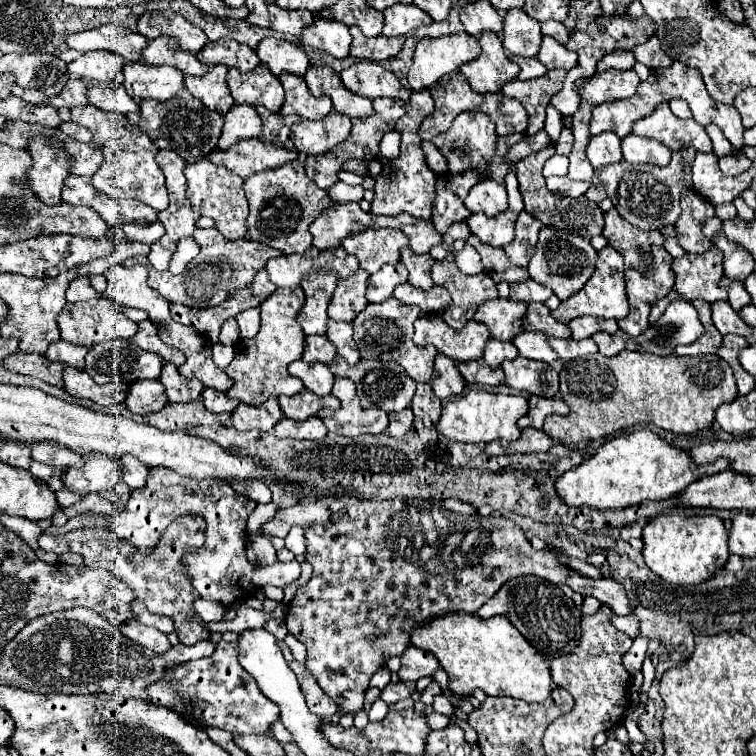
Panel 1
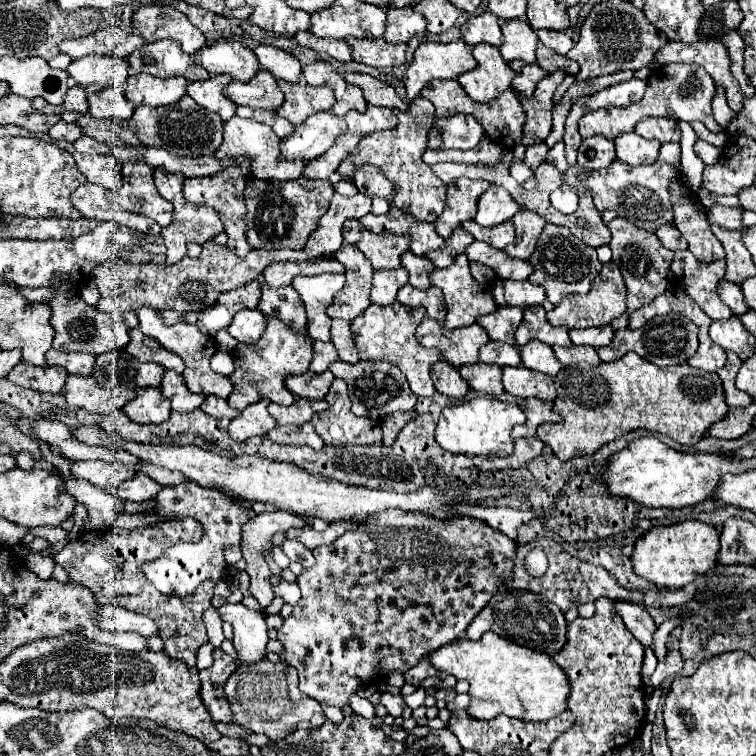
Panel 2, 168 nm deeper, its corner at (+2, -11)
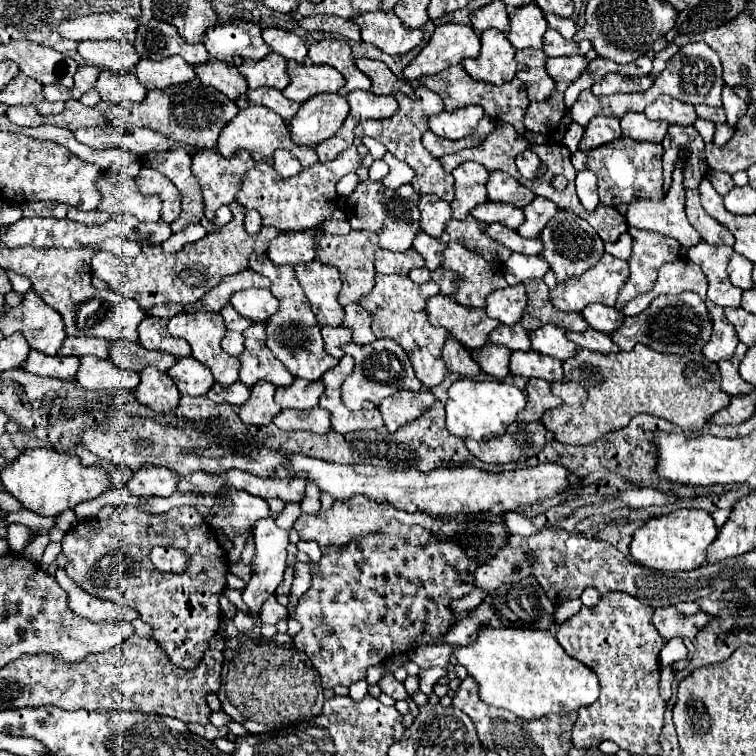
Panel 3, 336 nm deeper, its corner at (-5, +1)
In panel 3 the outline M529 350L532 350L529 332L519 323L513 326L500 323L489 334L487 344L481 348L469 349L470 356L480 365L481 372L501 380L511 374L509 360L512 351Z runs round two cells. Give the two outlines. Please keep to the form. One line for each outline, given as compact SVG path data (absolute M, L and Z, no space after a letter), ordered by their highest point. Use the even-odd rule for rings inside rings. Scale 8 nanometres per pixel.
M500 323L495 330L489 334L491 344L504 345L509 351L529 352L532 350L529 332L517 323L508 326Z
M487 342L481 348L469 349L470 356L480 365L481 372L493 377L503 379L511 374L509 367L510 355L508 347Z

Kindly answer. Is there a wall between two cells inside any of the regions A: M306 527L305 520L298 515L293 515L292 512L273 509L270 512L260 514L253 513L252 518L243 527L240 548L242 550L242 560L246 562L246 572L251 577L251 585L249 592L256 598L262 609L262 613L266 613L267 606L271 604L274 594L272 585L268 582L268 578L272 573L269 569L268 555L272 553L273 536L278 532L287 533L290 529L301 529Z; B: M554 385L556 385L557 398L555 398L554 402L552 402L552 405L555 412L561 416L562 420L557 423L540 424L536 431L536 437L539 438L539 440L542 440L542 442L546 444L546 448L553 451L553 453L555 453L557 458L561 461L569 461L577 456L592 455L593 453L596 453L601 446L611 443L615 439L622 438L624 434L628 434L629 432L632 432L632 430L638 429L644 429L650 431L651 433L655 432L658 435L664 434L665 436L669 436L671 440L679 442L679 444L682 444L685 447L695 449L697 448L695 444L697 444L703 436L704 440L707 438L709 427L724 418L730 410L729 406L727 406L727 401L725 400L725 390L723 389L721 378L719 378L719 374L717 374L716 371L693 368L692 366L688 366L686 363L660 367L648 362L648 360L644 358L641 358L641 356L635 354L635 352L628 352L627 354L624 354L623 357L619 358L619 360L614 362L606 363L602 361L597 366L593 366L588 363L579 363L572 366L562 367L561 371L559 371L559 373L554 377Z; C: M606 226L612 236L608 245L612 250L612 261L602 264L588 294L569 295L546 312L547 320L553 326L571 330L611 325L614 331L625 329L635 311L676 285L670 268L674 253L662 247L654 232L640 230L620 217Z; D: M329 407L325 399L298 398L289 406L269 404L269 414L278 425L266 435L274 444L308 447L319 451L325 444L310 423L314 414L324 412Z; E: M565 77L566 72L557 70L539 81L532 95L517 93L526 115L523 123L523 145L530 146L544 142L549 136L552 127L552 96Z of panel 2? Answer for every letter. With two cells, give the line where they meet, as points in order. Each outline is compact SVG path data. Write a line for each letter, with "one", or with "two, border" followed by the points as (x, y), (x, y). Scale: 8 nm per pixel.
A: one
B: one
C: two, border (612, 260), (620, 270), (625, 286), (626, 308), (610, 324)
D: two, border (309, 423), (293, 424), (278, 425)
E: one

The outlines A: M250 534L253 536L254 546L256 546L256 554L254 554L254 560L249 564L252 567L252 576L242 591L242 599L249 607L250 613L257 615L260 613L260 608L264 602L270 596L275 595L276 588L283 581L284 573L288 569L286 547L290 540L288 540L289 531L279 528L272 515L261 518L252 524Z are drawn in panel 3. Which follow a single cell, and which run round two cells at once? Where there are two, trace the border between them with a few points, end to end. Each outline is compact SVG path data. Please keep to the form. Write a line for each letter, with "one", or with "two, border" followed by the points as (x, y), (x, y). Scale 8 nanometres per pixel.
A: one

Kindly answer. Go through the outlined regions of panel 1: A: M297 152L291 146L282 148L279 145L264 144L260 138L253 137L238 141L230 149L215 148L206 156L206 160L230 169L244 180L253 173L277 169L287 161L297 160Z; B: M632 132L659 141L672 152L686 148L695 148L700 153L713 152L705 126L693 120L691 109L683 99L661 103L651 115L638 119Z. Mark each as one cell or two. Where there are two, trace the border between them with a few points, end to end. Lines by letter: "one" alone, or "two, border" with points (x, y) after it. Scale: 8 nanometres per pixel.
A: one
B: two, border (668, 102), (670, 110), (676, 116), (679, 118), (691, 118)

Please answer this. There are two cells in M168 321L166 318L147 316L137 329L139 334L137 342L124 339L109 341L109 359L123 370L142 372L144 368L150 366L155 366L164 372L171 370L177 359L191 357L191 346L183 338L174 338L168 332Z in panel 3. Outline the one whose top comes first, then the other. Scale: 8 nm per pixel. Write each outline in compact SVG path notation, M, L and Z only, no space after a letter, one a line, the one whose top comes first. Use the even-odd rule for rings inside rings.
M147 316L137 329L139 334L137 342L148 350L165 352L177 359L191 357L190 344L183 338L174 338L168 332L168 321L166 318Z
M124 339L109 341L109 359L123 370L135 370L135 372L142 372L144 368L150 366L167 372L177 363L177 358L171 354L148 350L139 342Z

